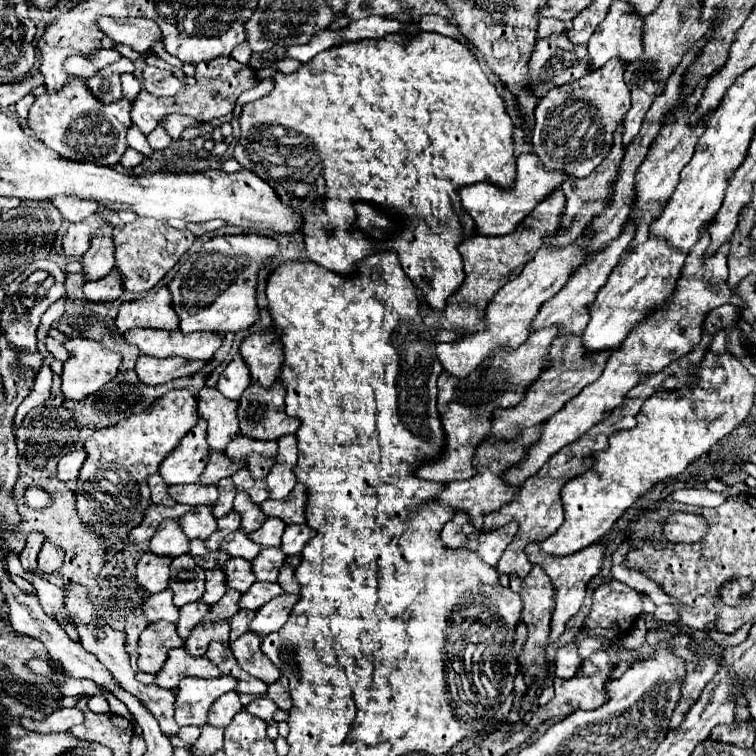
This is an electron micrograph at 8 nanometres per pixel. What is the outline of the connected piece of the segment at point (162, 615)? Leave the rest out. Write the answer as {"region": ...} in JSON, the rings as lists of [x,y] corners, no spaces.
{"region":[[[171,589],[167,591],[161,591],[161,593],[157,593],[157,595],[151,595],[145,603],[143,603],[143,613],[145,613],[145,617],[149,619],[149,623],[153,623],[153,621],[173,621],[173,623],[177,623],[177,619],[179,619],[179,609],[175,609],[175,605],[173,605],[173,601],[171,601]]]}

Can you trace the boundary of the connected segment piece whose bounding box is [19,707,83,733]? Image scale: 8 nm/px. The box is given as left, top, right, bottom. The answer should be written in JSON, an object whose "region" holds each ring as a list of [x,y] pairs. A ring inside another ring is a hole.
{"region":[[[59,707],[51,715],[47,715],[43,721],[33,721],[29,717],[19,719],[19,723],[31,731],[41,731],[41,733],[53,733],[53,731],[67,731],[73,725],[83,721],[83,713],[75,707]]]}

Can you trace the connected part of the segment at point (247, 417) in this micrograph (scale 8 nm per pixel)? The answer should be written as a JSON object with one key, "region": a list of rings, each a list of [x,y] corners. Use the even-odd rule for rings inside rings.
{"region":[[[277,381],[265,389],[251,383],[239,399],[239,433],[249,439],[273,441],[297,433],[299,419],[285,413],[285,387]]]}

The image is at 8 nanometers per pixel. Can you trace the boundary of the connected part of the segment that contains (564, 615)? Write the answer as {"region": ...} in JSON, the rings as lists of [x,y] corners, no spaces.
{"region":[[[595,543],[583,551],[577,551],[575,555],[559,559],[559,581],[553,581],[555,611],[551,617],[549,641],[555,641],[563,633],[565,623],[579,611],[589,579],[601,569],[603,551],[603,543]]]}

